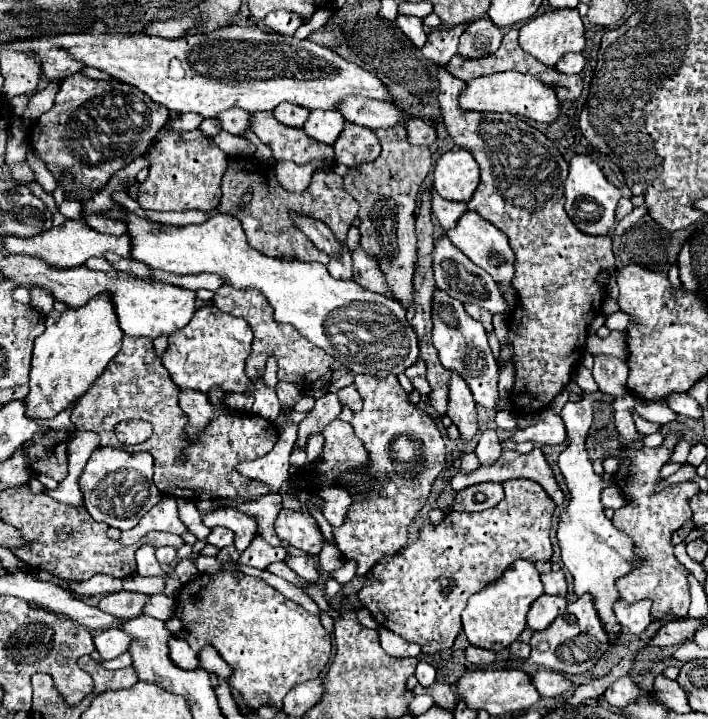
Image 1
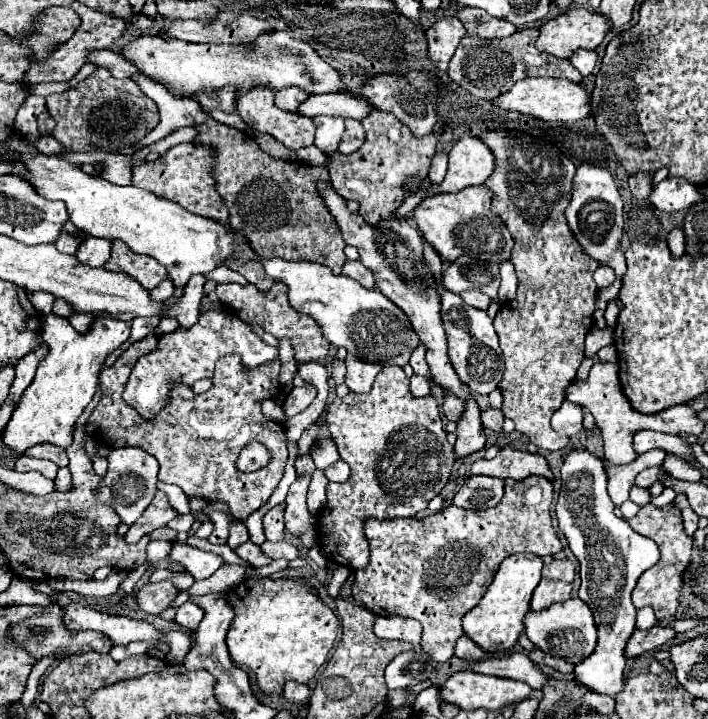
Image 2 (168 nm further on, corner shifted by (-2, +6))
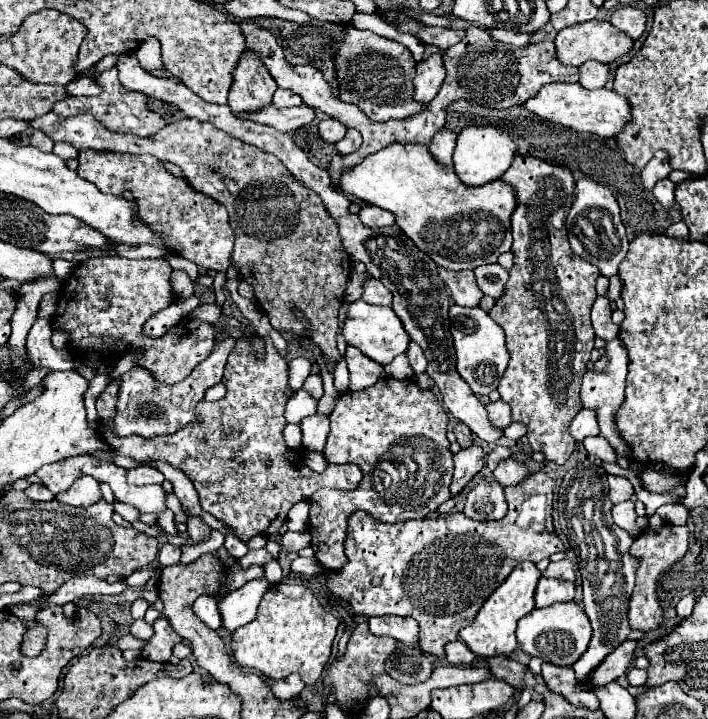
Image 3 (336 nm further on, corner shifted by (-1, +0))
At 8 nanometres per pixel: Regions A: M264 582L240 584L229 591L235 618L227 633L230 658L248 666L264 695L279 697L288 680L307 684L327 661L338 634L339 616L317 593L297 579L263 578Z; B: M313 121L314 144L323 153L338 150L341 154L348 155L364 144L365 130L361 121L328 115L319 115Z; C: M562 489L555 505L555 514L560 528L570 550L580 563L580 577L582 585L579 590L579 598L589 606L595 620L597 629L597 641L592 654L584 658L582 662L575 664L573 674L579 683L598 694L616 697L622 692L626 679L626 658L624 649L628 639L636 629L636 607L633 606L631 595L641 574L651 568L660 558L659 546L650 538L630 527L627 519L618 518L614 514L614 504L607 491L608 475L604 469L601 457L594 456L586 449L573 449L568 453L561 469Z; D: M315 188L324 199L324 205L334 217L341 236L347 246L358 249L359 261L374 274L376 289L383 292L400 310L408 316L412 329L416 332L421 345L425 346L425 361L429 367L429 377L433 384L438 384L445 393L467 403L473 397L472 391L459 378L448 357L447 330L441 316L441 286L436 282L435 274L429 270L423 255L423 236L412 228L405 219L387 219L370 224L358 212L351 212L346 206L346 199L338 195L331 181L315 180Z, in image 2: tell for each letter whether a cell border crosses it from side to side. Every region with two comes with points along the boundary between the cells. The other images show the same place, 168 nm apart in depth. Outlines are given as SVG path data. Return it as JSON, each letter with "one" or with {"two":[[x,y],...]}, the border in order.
{"A":"one","B":{"two":[[345,119],[344,129],[337,146],[338,149]]},"C":"one","D":"one"}

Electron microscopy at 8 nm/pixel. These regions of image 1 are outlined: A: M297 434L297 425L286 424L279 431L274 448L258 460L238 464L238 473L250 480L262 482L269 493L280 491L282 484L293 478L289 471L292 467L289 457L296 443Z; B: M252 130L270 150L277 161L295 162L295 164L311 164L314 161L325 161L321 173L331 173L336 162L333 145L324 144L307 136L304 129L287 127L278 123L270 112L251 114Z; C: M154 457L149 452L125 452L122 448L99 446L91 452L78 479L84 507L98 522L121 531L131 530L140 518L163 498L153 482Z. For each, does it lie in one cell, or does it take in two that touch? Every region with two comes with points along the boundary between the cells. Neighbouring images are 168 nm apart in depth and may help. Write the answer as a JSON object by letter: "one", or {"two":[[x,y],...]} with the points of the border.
{"A":"one","B":"one","C":"one"}

